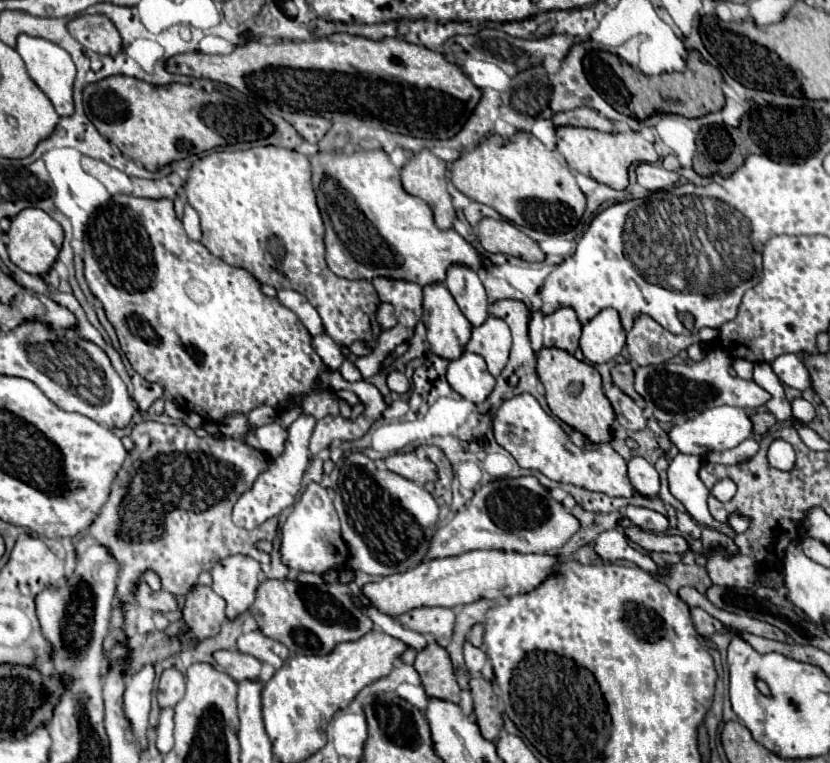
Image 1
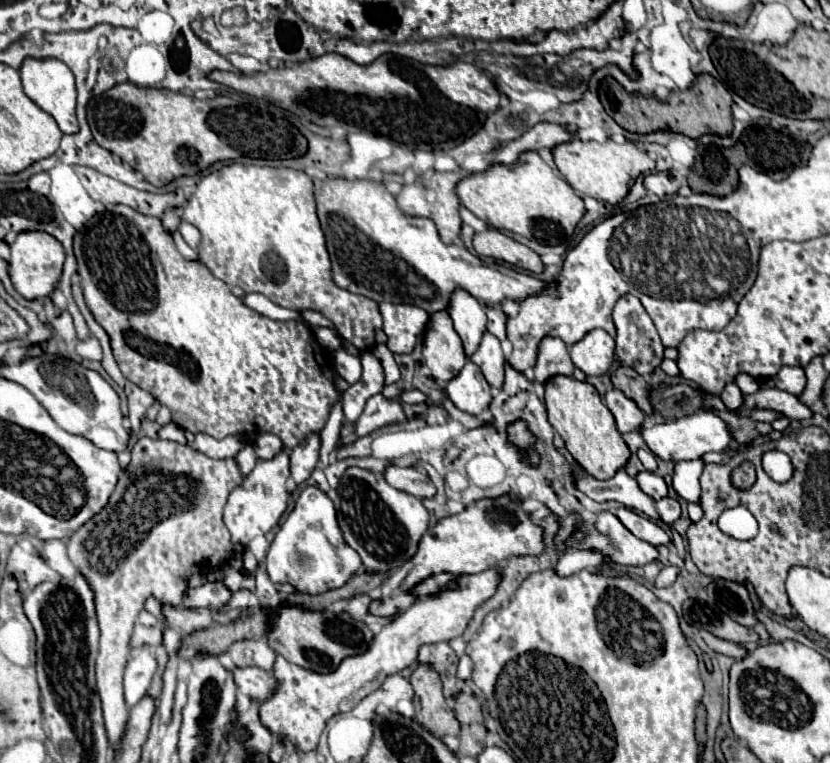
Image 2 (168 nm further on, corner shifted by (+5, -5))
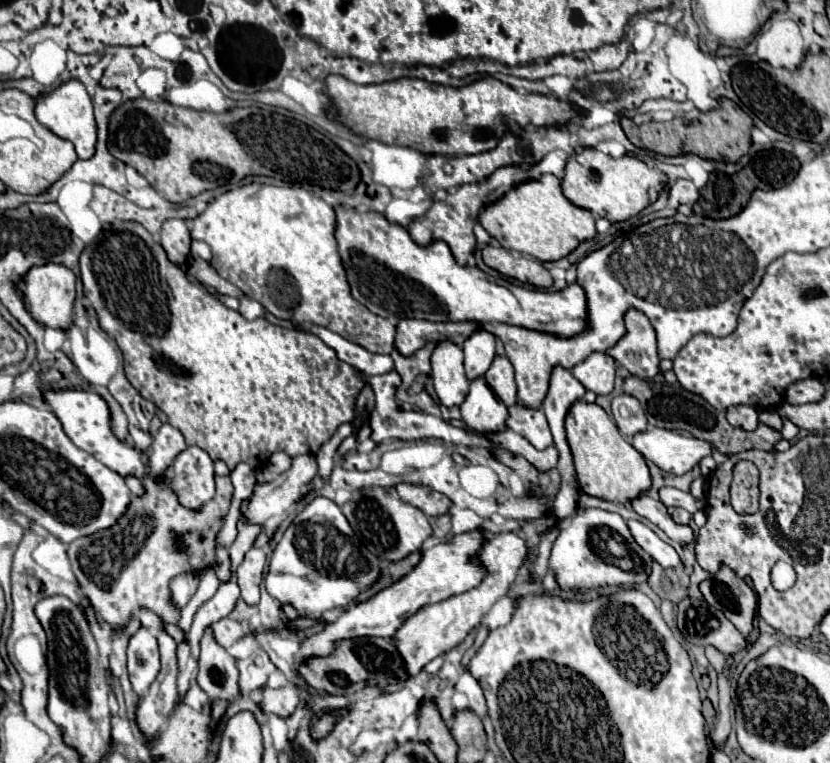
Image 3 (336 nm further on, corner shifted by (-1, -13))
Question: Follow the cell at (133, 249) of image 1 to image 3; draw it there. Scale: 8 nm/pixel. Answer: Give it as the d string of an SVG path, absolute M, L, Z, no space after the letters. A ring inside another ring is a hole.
M115 222L111 224L105 232L99 234L99 238L89 244L83 254L81 254L81 280L83 280L83 288L85 288L85 296L89 298L91 306L97 312L99 324L101 328L117 342L117 346L123 352L123 360L125 360L125 376L131 382L131 386L149 402L153 402L161 412L167 414L169 424L173 428L177 428L185 442L189 446L199 446L203 448L213 460L223 460L227 464L229 470L233 470L239 462L245 462L249 466L253 466L255 470L265 468L269 456L273 452L285 452L291 458L301 456L301 454L317 454L319 448L335 434L335 430L345 424L351 422L357 416L357 394L363 390L363 386L367 384L367 378L353 366L341 362L335 354L333 348L329 348L325 342L321 342L317 336L313 334L305 334L305 332L297 332L297 330L287 330L275 324L269 324L265 318L257 318L257 320L245 320L239 312L229 310L227 306L223 306L215 296L211 296L203 284L199 282L189 282L185 276L185 270L181 266L175 266L167 260L165 250L153 240L153 236L141 226L141 224L133 224L133 222Z

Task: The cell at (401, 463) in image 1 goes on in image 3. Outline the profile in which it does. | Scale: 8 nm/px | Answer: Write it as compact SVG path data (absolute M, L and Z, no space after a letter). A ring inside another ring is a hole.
M397 484L395 486L397 494L411 506L419 508L423 514L427 516L443 516L449 512L451 508L451 500L441 494L435 492L429 486L413 486L413 484Z

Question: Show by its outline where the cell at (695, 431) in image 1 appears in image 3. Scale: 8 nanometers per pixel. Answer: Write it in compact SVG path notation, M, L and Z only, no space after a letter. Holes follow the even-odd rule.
M649 428L641 434L633 436L633 448L643 454L645 460L657 464L663 472L671 474L685 474L701 458L711 454L711 444L693 436L683 436L679 432L663 430L663 428Z

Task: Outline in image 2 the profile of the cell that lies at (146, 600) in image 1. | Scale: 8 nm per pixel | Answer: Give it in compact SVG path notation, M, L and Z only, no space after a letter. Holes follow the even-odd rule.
M161 606L161 612L167 620L167 626L181 628L185 634L191 634L201 628L209 628L213 624L209 610L191 610L185 606Z

